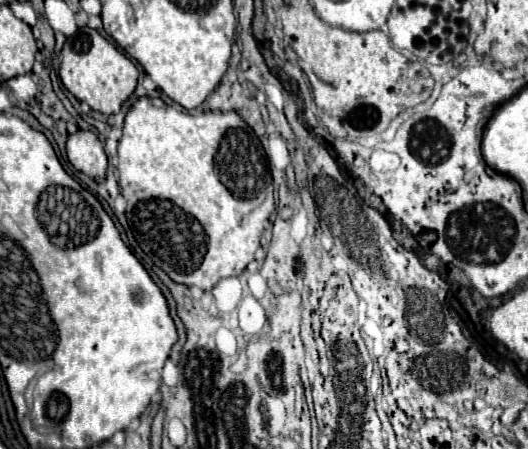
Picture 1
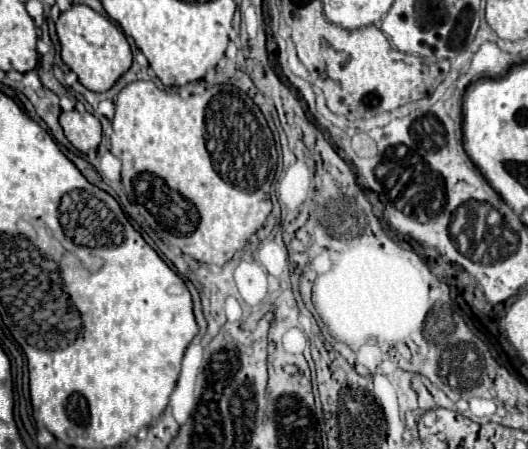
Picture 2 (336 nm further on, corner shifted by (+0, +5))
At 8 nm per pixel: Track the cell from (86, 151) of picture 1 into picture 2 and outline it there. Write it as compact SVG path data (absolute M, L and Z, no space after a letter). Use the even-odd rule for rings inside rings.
M77 109L69 113L61 113L59 123L65 131L65 137L69 143L81 151L87 153L91 149L97 149L101 143L101 123L87 111L79 113Z

